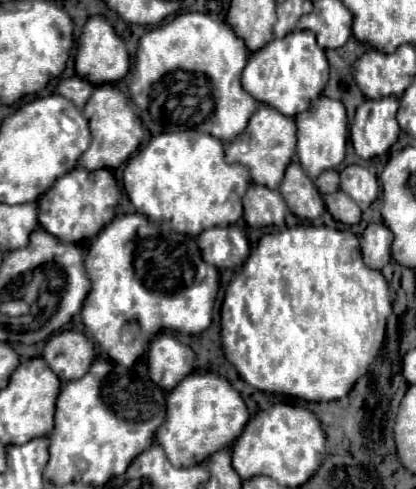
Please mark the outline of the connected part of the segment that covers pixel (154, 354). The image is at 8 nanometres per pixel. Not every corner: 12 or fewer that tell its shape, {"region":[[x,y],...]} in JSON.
{"region":[[161,333],[149,345],[149,377],[175,389],[193,371],[193,349]]}

